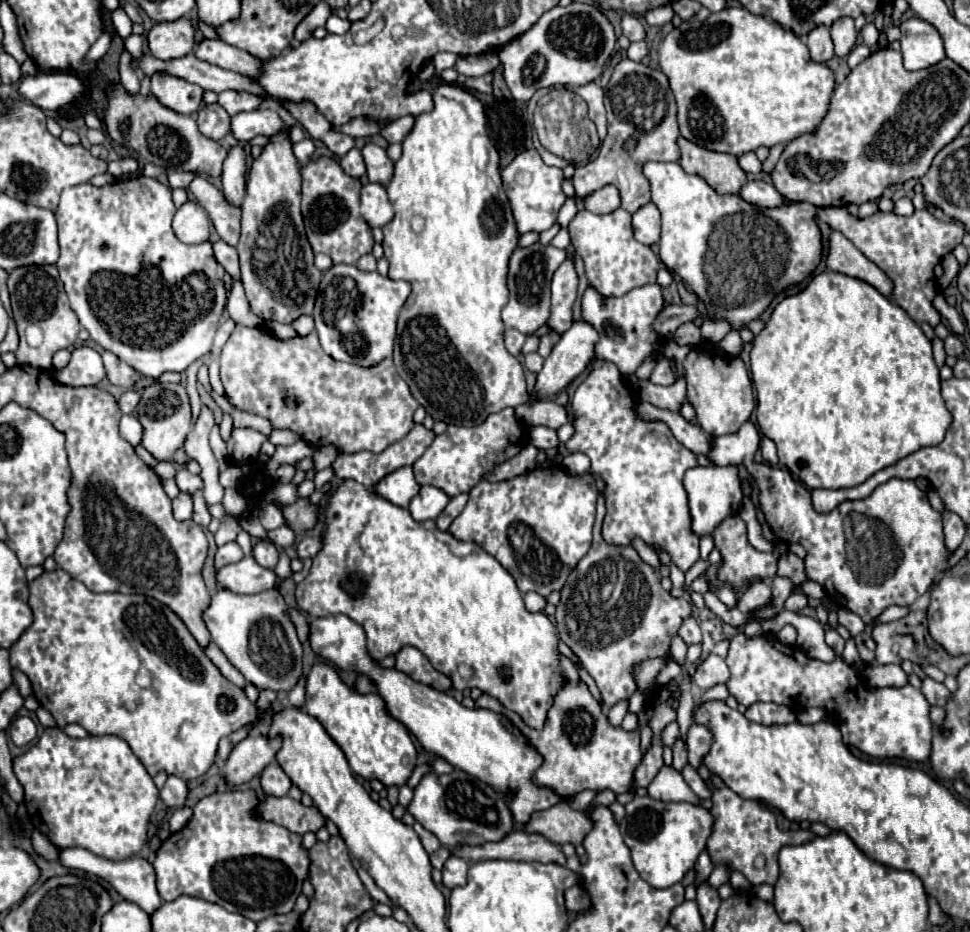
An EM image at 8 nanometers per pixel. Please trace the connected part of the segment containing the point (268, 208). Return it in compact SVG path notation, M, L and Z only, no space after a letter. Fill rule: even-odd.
M285 128L281 134L271 136L271 142L265 146L263 154L253 162L247 180L245 202L241 204L243 210L241 240L237 244L241 282L245 286L251 310L265 322L275 320L281 324L291 324L303 314L313 314L321 272L313 264L313 250L305 236L299 202L301 202L301 174L297 158L293 154L293 144L287 140L287 128Z

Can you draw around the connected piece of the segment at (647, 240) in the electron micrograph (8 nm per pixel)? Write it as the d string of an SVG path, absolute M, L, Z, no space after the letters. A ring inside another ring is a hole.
M653 202L641 206L635 214L633 214L633 232L635 238L641 244L655 244L659 242L659 230L661 230L661 222L659 222L659 210Z

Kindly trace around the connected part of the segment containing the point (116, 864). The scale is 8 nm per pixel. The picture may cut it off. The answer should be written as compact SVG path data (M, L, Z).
M63 848L59 850L59 864L65 868L75 868L75 870L83 870L89 874L95 874L99 878L103 878L107 884L111 884L125 900L137 904L139 908L143 908L147 914L153 914L159 906L161 906L161 896L157 892L155 886L155 870L153 864L141 856L133 856L133 858L125 858L125 860L109 860L103 856L97 856L85 848Z

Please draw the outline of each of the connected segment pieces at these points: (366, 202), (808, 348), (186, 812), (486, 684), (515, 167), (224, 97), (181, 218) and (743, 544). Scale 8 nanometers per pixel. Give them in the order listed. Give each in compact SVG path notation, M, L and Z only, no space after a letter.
M365 184L361 190L361 216L371 228L383 228L393 220L395 212L389 204L385 186L381 184Z
M823 272L811 280L811 284L799 292L793 298L785 298L771 314L769 322L761 330L759 336L755 336L753 348L751 348L751 378L753 386L757 390L757 424L769 440L775 442L779 462L809 490L813 488L853 488L857 484L863 484L867 478L871 478L875 472L893 466L897 460L917 452L925 446L937 446L943 442L947 428L951 426L951 412L945 408L945 402L941 398L941 380L939 380L939 368L933 362L931 354L931 342L921 332L921 328L905 314L903 308L891 304L883 294L879 294L871 284L839 274L839 272Z
M182 807L175 810L169 819L169 826L171 833L178 832L185 827L193 815L193 811L189 807Z
M345 480L331 494L329 506L325 510L325 518L327 518L325 548L313 558L313 568L311 568L309 576L297 584L295 596L297 596L297 604L299 604L299 610L301 612L305 612L305 614L309 614L313 618L329 616L329 614L345 614L353 622L361 624L365 628L365 634L367 634L367 650L369 650L369 654L371 654L371 658L375 662L381 662L385 656L397 654L403 646L413 646L413 648L421 650L429 658L431 666L437 672L445 674L451 680L451 684L453 684L455 690L465 690L465 688L473 688L475 686L475 688L483 690L485 694L489 694L491 698L499 700L507 710L517 712L527 726L531 726L535 730L541 730L543 728L545 718L547 718L547 710L553 704L553 686L555 688L563 688L565 682L567 682L567 676L565 676L565 672L563 672L563 668L559 664L559 638L557 638L555 626L547 618L547 614L543 614L543 612L527 612L525 610L523 596L521 596L521 592L519 592L513 576L509 576L509 572L491 554L487 554L479 544L461 542L457 538L449 536L449 532L437 532L437 526L433 524L433 520L415 522L409 516L409 510L399 508L399 506L395 506L395 504L379 498L373 490L363 488L355 480Z
M531 148L531 150L519 152L511 160L511 164L501 170L501 180L503 180L503 188L507 192L507 198L511 202L511 210L513 210L519 234L525 234L531 230L543 232L555 224L557 210L561 208L561 204L567 198L561 190L561 184L563 184L563 170L561 168L547 166L541 160L541 156L537 154L537 150Z
M221 92L219 94L219 104L231 114L239 114L239 112L251 112L257 110L261 104L261 98L249 94L249 92Z
M185 202L175 218L173 218L173 232L185 244L201 244L209 240L209 216L203 206L195 202Z
M739 514L727 516L715 530L713 530L713 540L715 548L721 552L721 568L717 570L717 578L729 586L733 592L741 590L749 580L759 580L759 578L773 578L777 572L777 554L765 554L755 550L749 540L747 540L747 526L745 520Z

